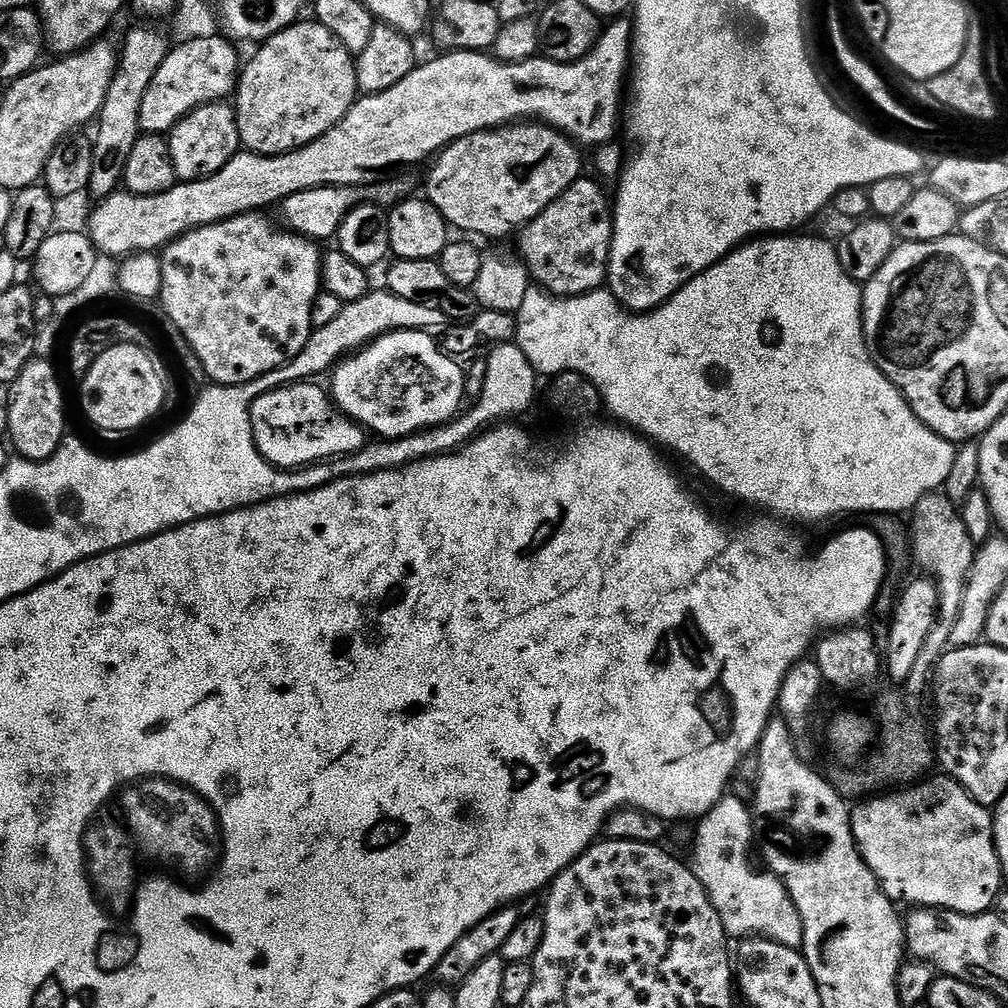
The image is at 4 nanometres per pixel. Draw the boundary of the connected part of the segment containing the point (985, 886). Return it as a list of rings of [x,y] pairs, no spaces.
[[[943,774],[936,775],[915,786],[908,786],[903,790],[896,790],[891,794],[884,794],[861,803],[852,814],[852,833],[856,845],[864,855],[864,861],[878,877],[880,887],[892,901],[905,900],[906,903],[912,904],[908,906],[978,916],[989,911],[1002,892],[994,816],[958,781]]]

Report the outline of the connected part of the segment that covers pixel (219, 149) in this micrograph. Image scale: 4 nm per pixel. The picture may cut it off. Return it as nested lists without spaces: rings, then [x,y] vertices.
[[[228,102],[204,104],[196,108],[172,127],[166,139],[170,146],[176,178],[180,182],[205,180],[208,176],[218,174],[218,170],[222,170],[222,166],[226,166],[226,162],[230,162],[230,158],[234,158],[242,148],[236,113],[233,105]]]

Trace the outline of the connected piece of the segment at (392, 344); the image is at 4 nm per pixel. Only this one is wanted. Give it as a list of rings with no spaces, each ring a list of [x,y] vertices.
[[[423,329],[389,332],[380,336],[368,352],[339,367],[335,384],[337,400],[348,413],[367,421],[373,435],[396,439],[412,436],[430,428],[443,427],[459,415],[460,406],[466,400],[467,373],[463,365],[460,366],[457,359],[444,352],[431,336]]]

